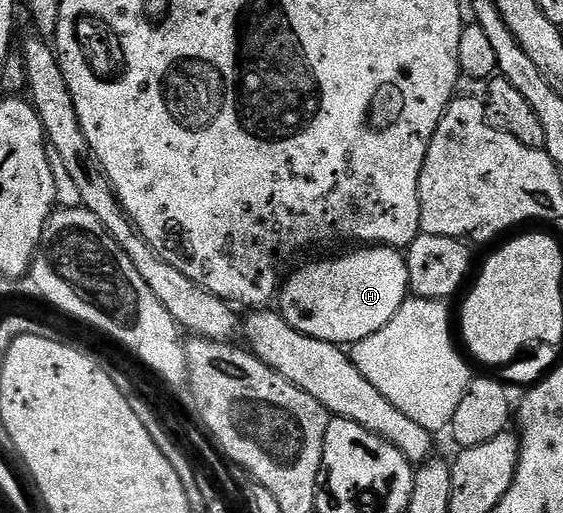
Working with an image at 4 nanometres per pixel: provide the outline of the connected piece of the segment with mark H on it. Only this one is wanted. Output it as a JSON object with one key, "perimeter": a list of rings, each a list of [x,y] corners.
{"perimeter":[[[368,245],[352,250],[355,250],[352,254],[343,254],[340,258],[323,258],[320,262],[301,267],[288,278],[286,275],[277,294],[277,310],[290,326],[297,328],[297,332],[347,348],[373,336],[373,332],[381,332],[381,328],[385,328],[385,324],[397,316],[411,289],[406,257],[393,246]]]}

